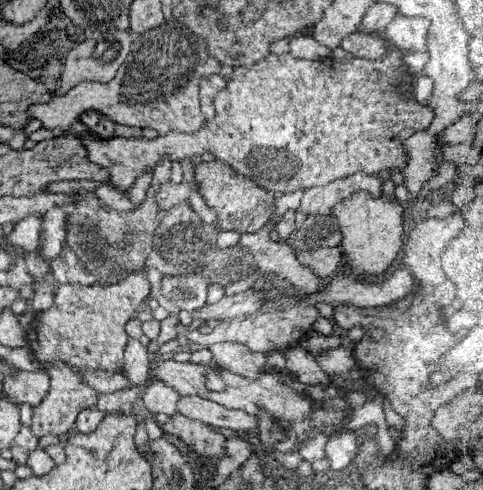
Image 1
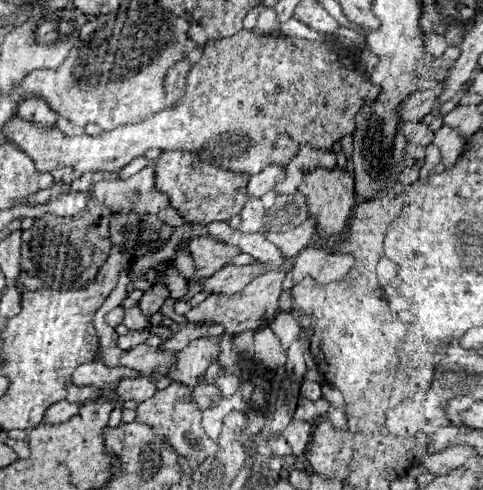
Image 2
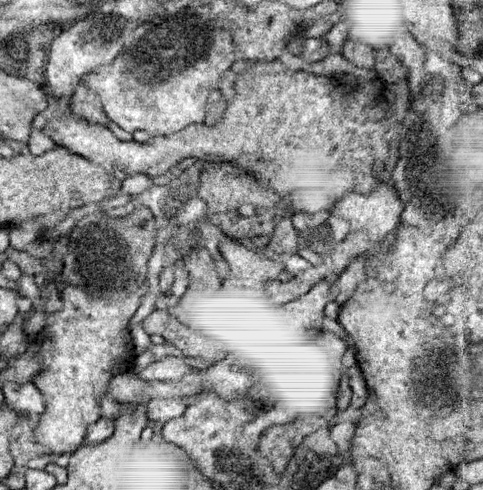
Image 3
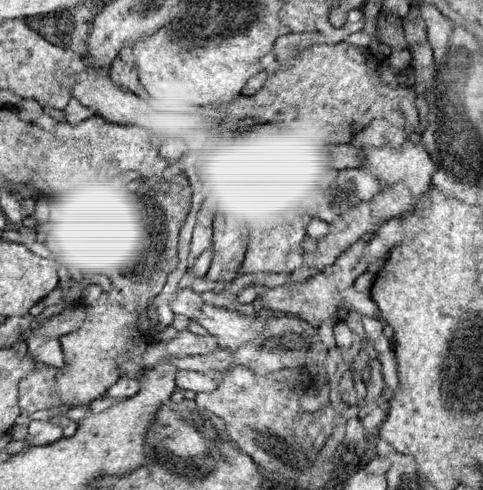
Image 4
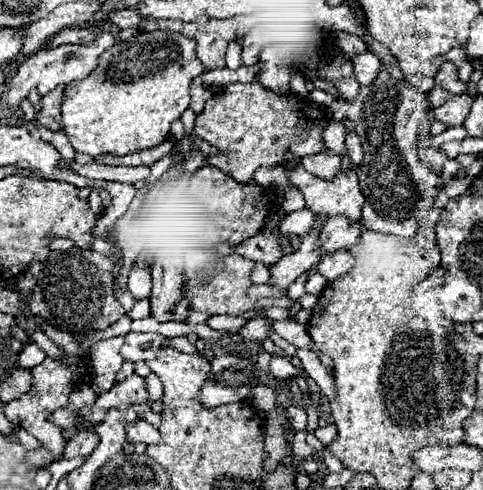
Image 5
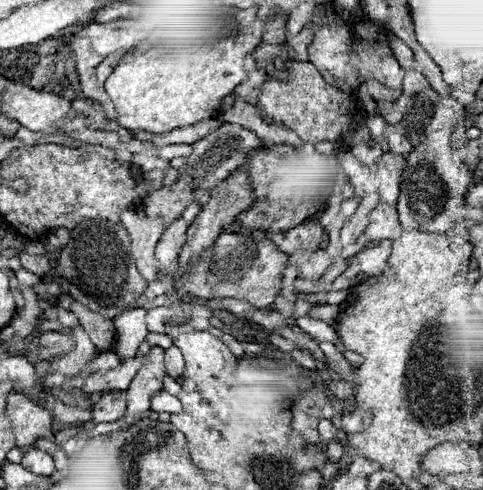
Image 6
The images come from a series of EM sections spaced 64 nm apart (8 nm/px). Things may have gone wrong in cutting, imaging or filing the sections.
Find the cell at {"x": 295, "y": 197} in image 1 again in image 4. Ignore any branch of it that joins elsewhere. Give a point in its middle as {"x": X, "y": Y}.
{"x": 344, "y": 156}

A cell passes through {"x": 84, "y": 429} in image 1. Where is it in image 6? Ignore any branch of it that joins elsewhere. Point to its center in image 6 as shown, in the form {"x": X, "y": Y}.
{"x": 112, "y": 406}

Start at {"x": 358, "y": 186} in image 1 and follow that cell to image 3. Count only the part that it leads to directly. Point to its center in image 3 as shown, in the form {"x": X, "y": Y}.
{"x": 338, "y": 183}

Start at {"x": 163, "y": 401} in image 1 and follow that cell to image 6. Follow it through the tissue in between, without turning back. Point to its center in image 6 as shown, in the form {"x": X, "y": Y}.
{"x": 163, "y": 402}

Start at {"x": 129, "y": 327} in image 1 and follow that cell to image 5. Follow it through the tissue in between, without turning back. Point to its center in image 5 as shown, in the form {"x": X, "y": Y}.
{"x": 138, "y": 347}

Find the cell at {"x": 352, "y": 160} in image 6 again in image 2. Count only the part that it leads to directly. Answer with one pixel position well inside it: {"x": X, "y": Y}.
{"x": 331, "y": 198}

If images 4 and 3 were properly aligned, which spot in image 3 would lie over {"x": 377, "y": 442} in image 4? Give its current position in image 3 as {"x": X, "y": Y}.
{"x": 349, "y": 447}

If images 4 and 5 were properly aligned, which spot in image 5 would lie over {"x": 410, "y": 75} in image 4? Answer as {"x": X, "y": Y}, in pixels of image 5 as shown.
{"x": 336, "y": 109}

